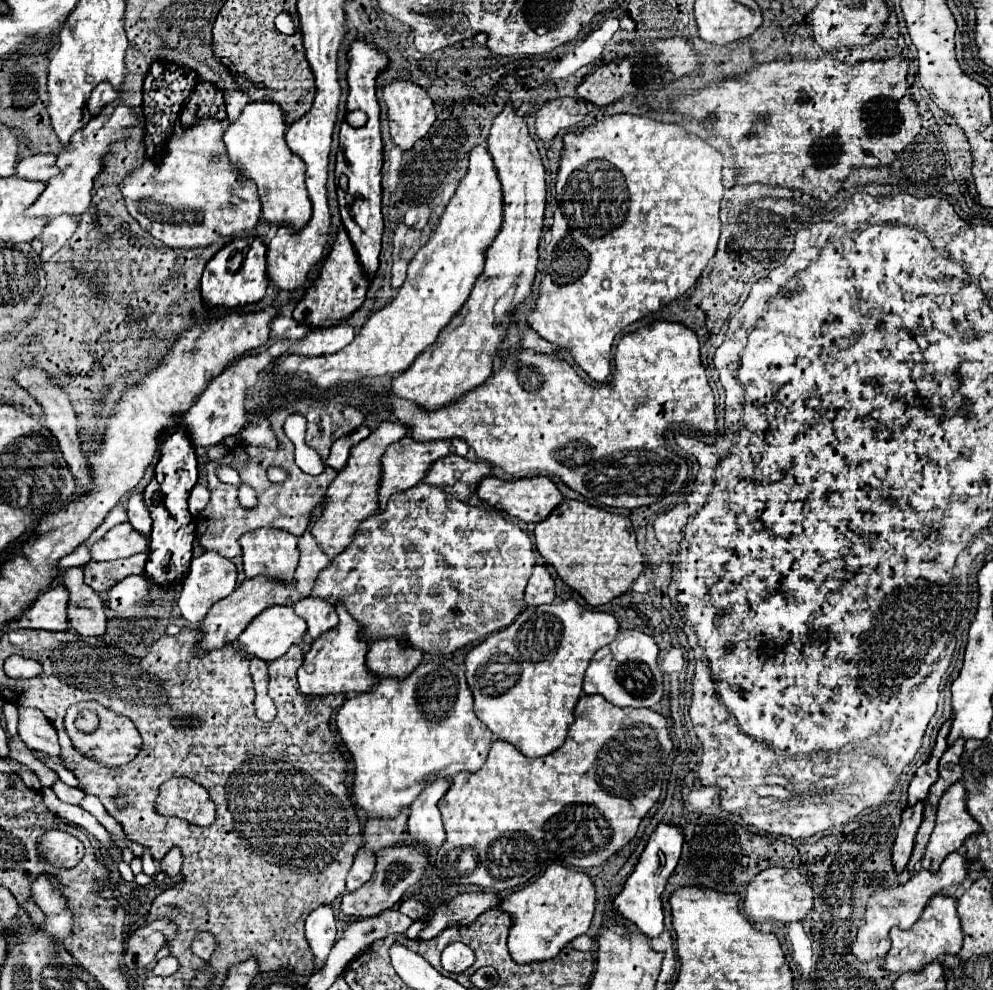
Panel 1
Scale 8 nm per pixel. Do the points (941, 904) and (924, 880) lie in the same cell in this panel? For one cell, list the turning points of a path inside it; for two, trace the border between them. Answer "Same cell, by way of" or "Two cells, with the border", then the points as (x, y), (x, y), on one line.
Two cells, with the border (892, 929), (911, 929), (917, 922), (917, 919), (923, 914), (931, 897), (936, 894), (947, 894), (956, 898)

